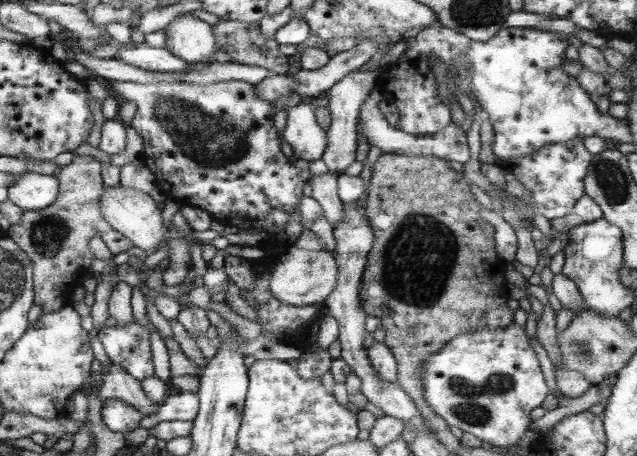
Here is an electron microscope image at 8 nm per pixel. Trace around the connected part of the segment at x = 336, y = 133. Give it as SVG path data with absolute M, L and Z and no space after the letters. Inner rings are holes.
M360 70L349 73L347 77L339 80L325 94L329 96L329 110L331 111L331 124L327 130L328 148L324 150L321 160L328 166L329 171L340 175L356 160L357 154L357 126L361 105L367 100L373 88L378 85L377 74Z

